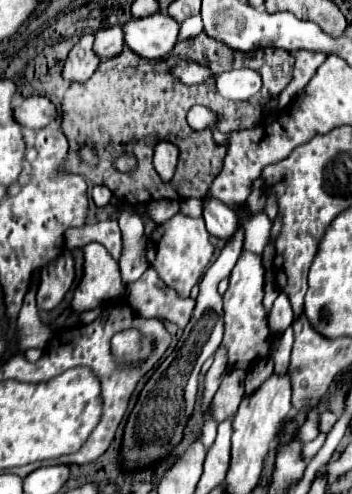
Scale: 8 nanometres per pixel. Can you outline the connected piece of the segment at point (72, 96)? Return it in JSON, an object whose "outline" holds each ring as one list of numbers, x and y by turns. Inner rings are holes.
{"outline":[[201,33,197,39,189,39,189,41,183,41,177,45,177,53,185,53,183,55,177,55,171,57,171,59,159,59,155,61,155,67,153,69,143,69,141,65,145,65,147,61,133,55,129,49,125,49,123,53,119,53,117,57,113,59,107,59,107,61,101,61,101,65,97,67,97,73,93,73,91,79,87,79,85,83,77,83,77,85,69,85,63,101,61,101,61,129,65,133,65,137,69,139,69,155,65,159,65,171,67,173,75,173,75,175,83,175,87,181,91,181,93,185,105,185,111,189,111,193,123,201,123,203,129,203,129,205,137,205,137,203,145,203,145,201,153,201,153,199,161,199,161,197,167,197,167,199,189,199,189,197,195,197,195,199,203,199,203,195,207,193,213,177,221,171,221,165,223,165,223,157,225,157,225,147,219,147,215,145,211,133,213,133,213,127,207,127,203,131,193,131,187,121,185,121,185,115,187,111,193,107,193,105,207,105,213,113,217,113,221,119,217,121,215,129,223,131,223,133,229,133,229,131,235,131,235,129,249,129,253,125,259,123,261,119,261,109,263,105,277,97,285,87,287,83,291,81,291,71,293,71,293,57,283,51,283,49,257,49,257,51,247,51,247,53,239,53,239,51,231,51,227,45,219,43,219,41,213,41,209,39,209,43,205,43,205,33],[181,59,193,59,193,61,199,61,199,63,205,63,211,67,213,75,221,73,221,71,227,71,227,69,239,69,239,67,249,67,249,69,255,69,263,75,263,89,261,93,257,93,255,97,251,97,249,101,241,103,241,101,229,101,229,99,223,99,217,89,215,89,215,79,211,77,209,81,201,83,201,85,183,85,179,83,177,79,173,79,169,75,169,67,175,65,177,61],[83,141,91,141,95,145,95,151,99,155,99,165,97,167,87,167,85,163,79,163,79,157,77,157,77,151,79,151,79,145],[159,141,171,141,175,147,179,147,179,165,175,169,175,175,169,183,163,183,159,173,155,171,153,167,153,149],[123,153,133,153,137,157,137,167,131,175,113,175,113,159,123,155]]}

